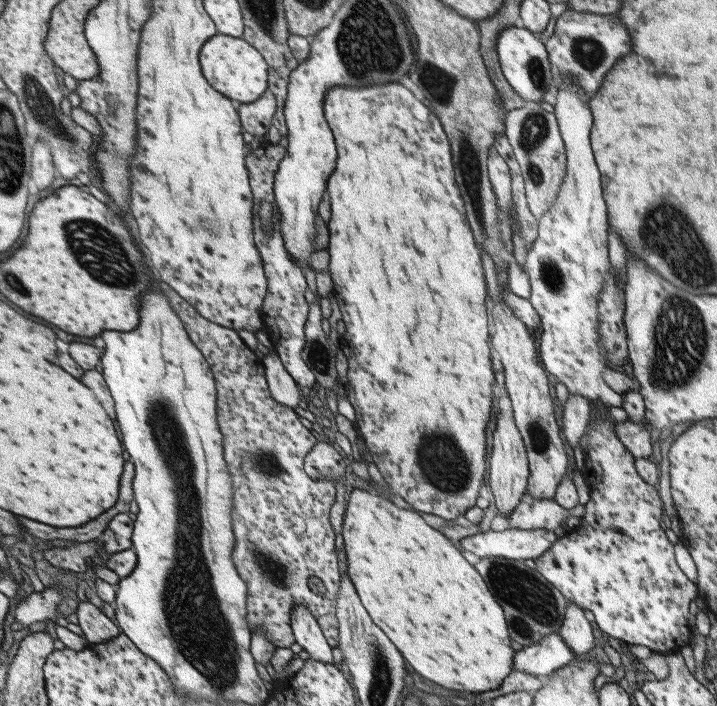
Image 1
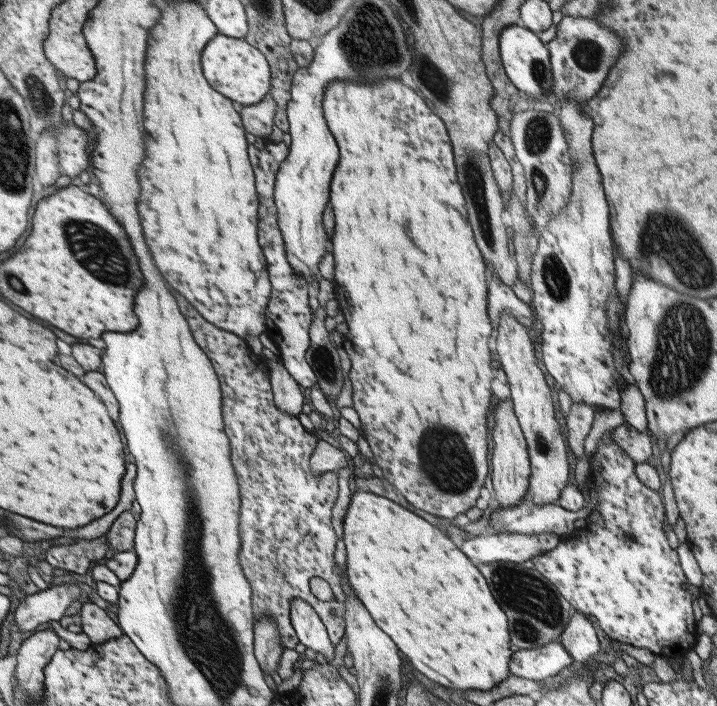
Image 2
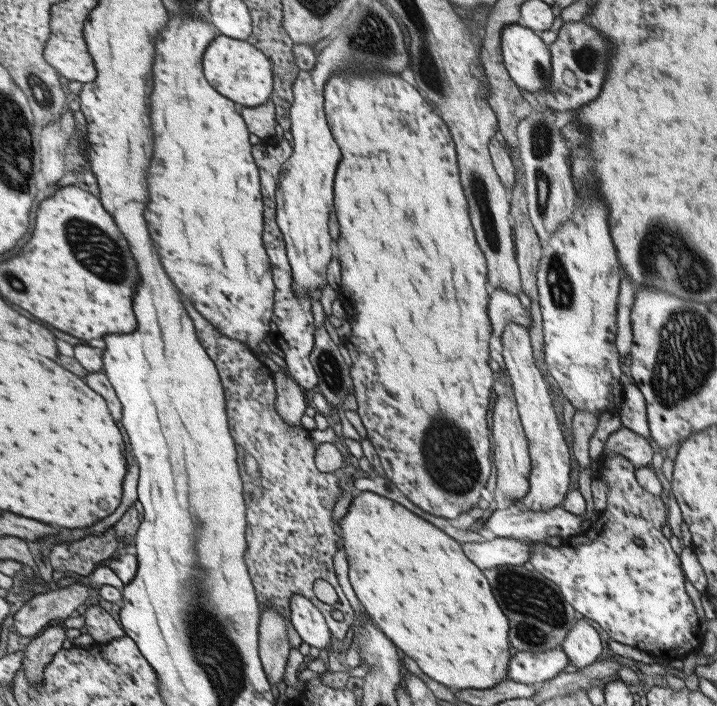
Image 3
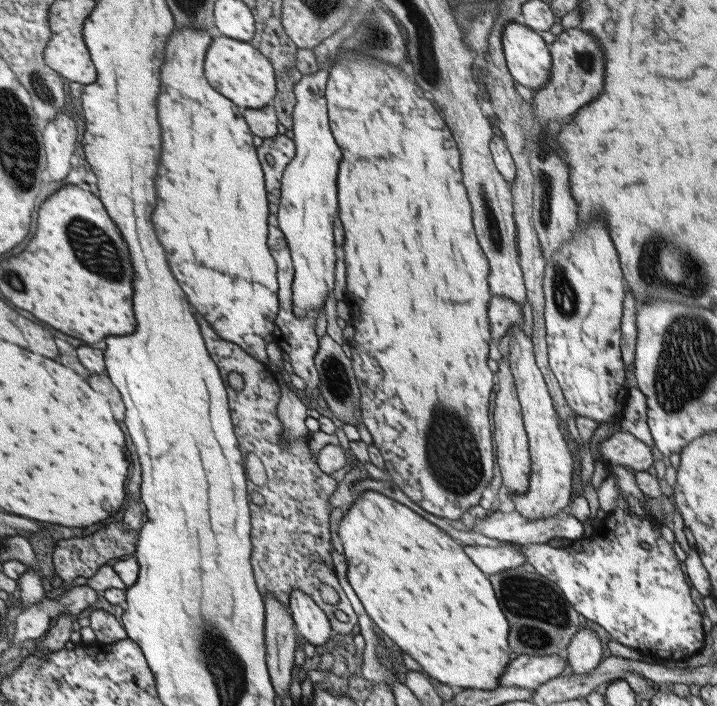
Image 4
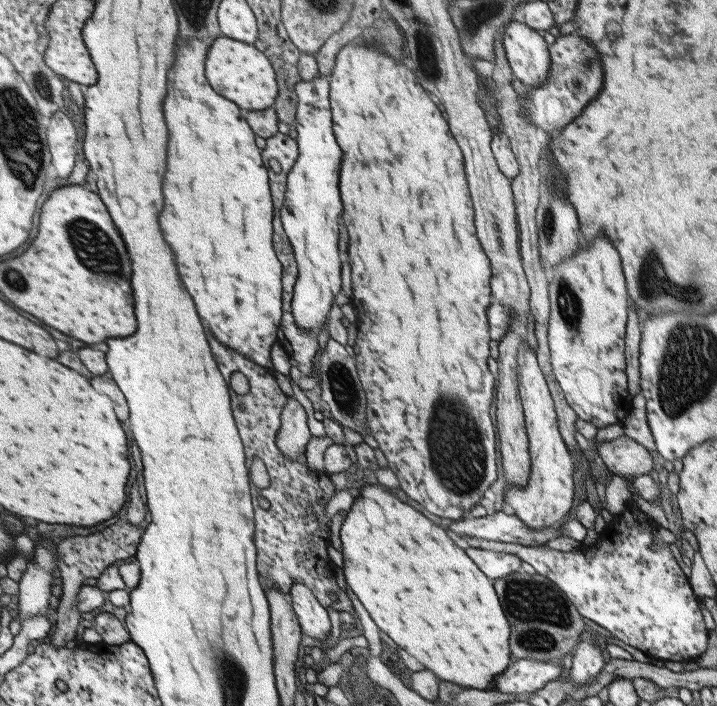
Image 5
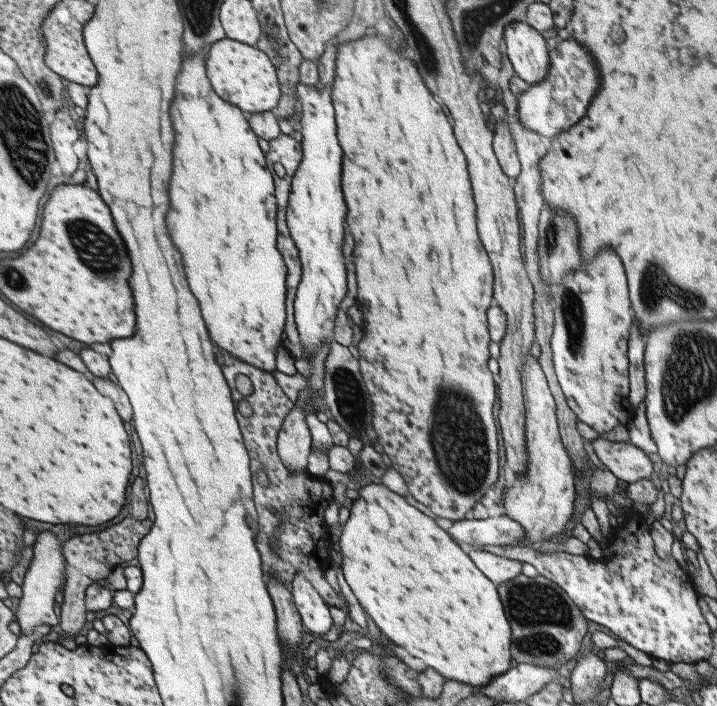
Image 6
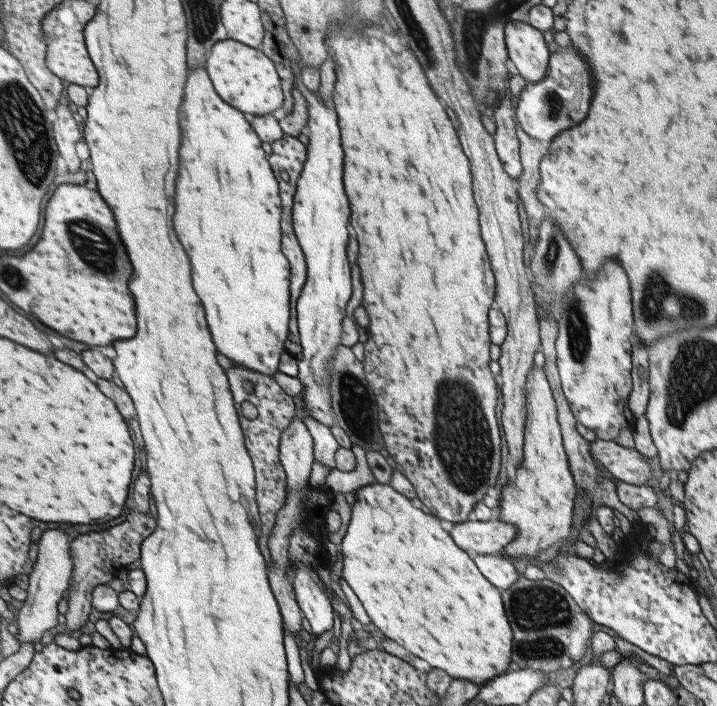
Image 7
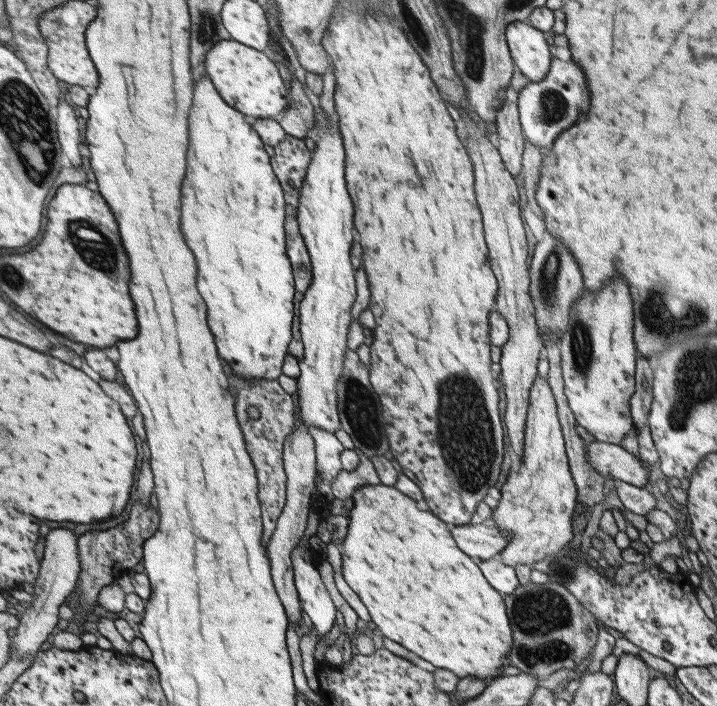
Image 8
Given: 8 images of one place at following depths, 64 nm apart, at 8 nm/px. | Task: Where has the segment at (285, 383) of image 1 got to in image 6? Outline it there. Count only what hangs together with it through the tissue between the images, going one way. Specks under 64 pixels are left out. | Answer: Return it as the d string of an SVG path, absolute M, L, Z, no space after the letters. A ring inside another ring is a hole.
M293 407L286 417L279 434L278 451L291 471L307 471L309 455L313 448L313 437L307 426L305 410Z

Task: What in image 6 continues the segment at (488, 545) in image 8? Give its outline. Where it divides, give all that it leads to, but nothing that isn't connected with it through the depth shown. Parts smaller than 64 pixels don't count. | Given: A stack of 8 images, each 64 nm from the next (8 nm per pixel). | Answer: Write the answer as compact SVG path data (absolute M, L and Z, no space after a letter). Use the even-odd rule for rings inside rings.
M501 513L483 519L453 521L449 530L451 538L471 544L473 549L483 549L483 545L513 545L527 540L523 527Z

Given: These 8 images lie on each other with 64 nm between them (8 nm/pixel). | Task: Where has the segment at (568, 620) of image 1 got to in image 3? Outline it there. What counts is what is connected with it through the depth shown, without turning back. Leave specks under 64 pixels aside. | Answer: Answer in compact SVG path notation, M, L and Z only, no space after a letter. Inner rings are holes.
M581 617L573 623L573 627L561 642L561 647L569 659L569 669L572 670L591 665L601 654L601 644L596 630Z

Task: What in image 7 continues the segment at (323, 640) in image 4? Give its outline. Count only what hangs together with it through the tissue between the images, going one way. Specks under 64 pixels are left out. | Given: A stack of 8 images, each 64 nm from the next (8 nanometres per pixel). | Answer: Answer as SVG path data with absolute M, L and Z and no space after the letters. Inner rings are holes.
M297 562L293 578L299 606L310 623L313 636L320 636L323 632L331 630L335 622L335 610L331 600L325 596L323 586L315 582L313 572L303 562Z

